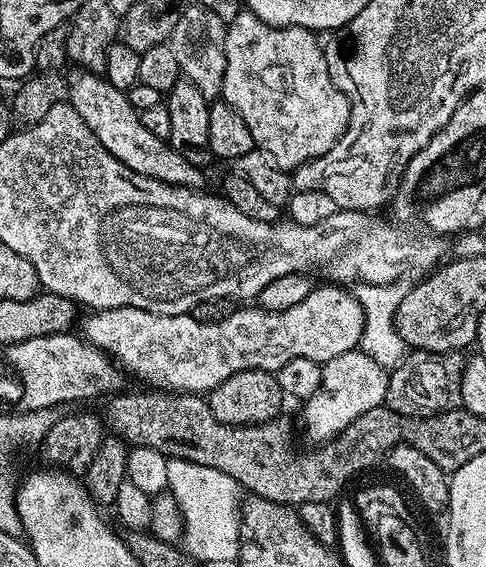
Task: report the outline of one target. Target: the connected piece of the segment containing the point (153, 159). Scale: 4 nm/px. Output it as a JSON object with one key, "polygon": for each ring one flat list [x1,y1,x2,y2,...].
{"polygon":[[82,69,72,70,72,75,67,79,67,97,73,109,81,113,81,119,89,129,93,129,93,137,117,157,133,173,141,173,145,177,153,177,162,183,168,183,174,187,202,188,204,168,195,167,181,153,171,148,168,140,156,137,149,133,141,121,139,112,133,109,133,105,127,99,127,93,107,83,102,74]]}

